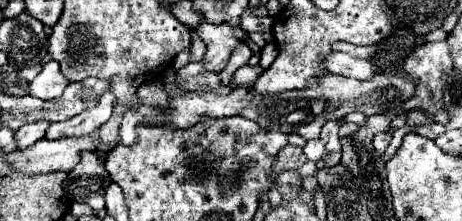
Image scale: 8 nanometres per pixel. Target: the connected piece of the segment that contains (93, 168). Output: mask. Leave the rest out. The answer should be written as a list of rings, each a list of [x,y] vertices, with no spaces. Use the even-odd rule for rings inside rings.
[[[83,152],[81,162],[67,174],[63,184],[69,202],[85,202],[91,194],[105,194],[111,178],[93,152]]]

